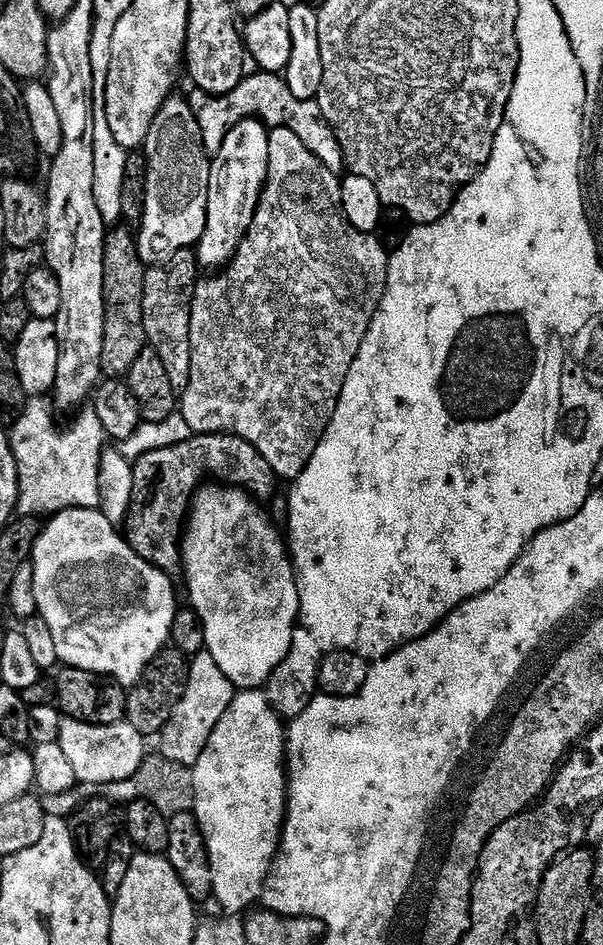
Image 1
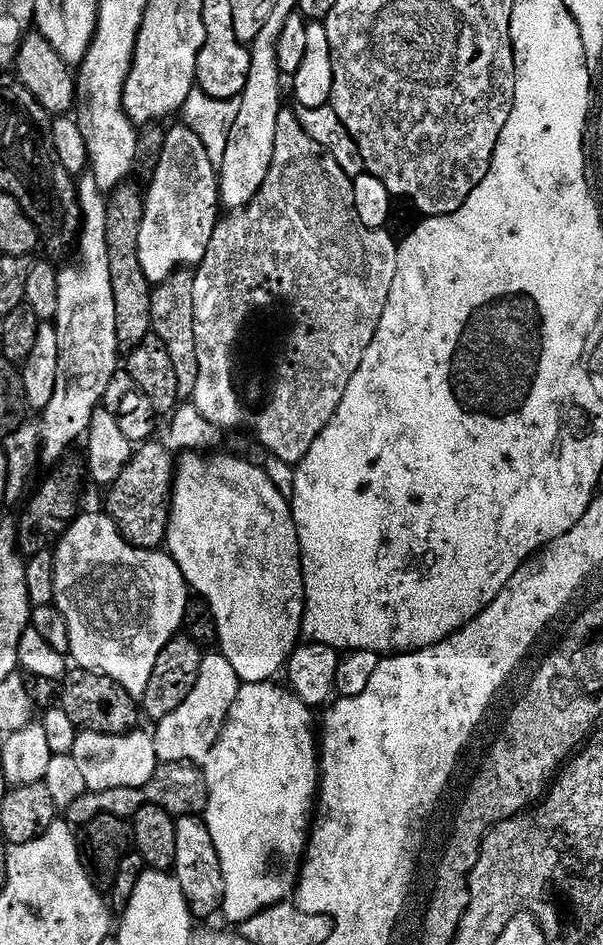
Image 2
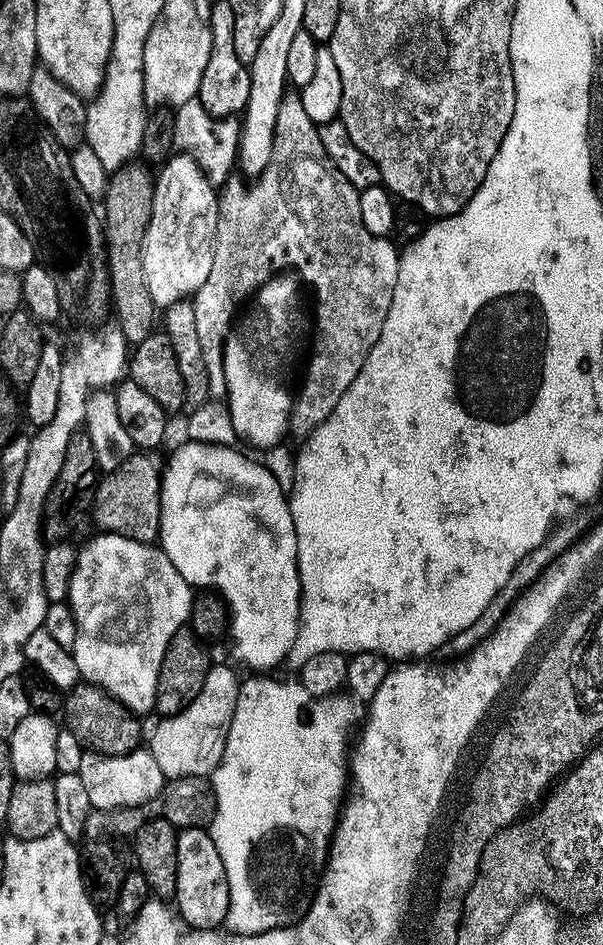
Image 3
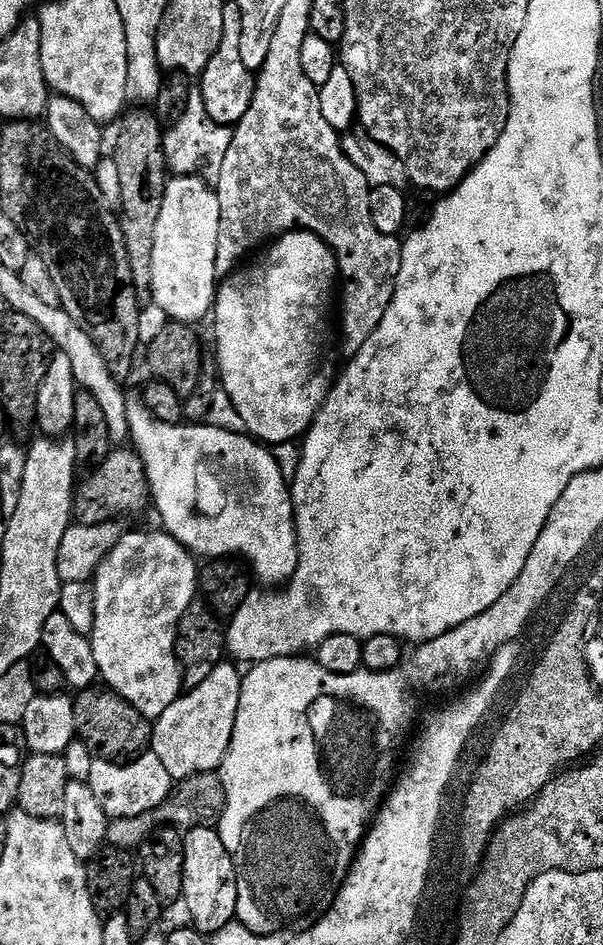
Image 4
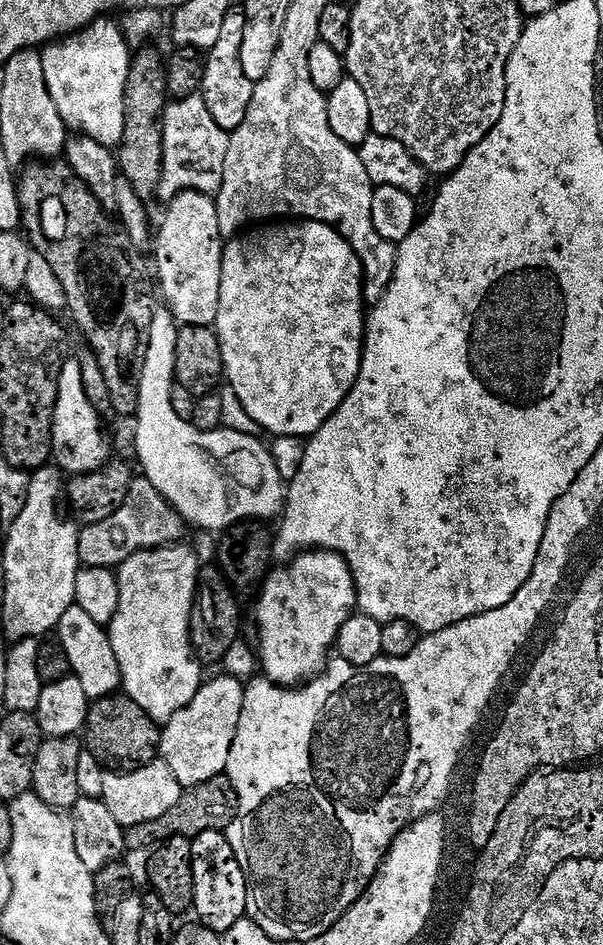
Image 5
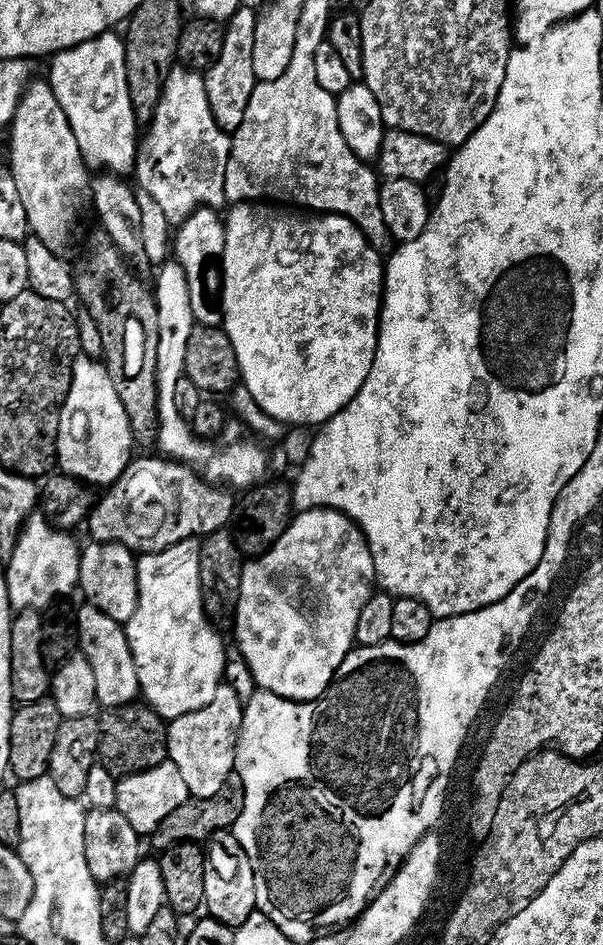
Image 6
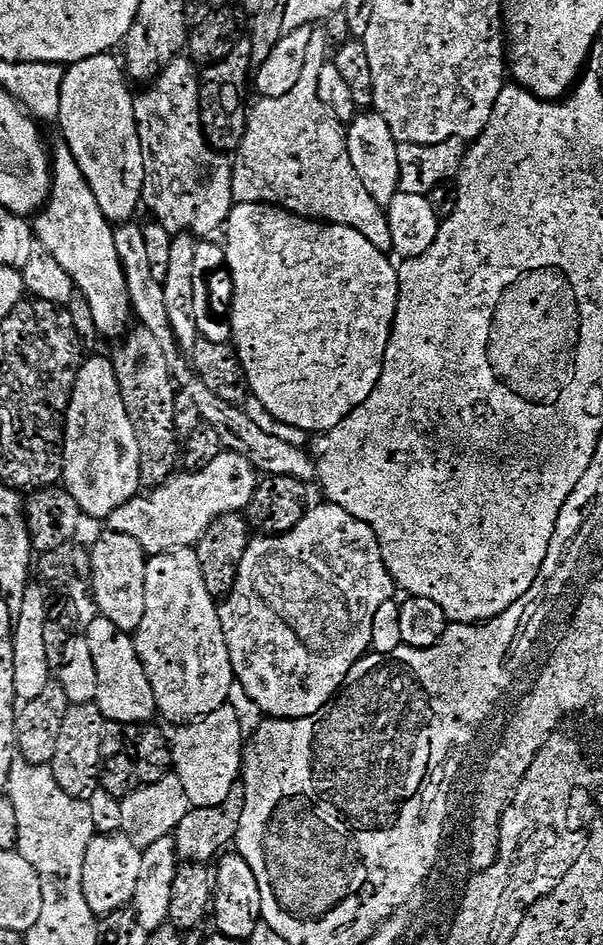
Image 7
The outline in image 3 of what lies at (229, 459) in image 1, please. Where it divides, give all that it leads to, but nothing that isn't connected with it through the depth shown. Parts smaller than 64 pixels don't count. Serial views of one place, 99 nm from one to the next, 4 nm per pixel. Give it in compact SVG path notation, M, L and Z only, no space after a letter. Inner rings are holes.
M152 454L132 455L97 483L90 516L96 519L101 533L128 536L143 544L155 545L159 541L164 482L161 461L159 464L154 457Z

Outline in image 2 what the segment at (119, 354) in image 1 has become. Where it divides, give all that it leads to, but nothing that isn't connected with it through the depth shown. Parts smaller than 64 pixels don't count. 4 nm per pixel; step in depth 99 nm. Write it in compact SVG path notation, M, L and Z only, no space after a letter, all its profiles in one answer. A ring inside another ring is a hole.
M125 182L115 188L107 197L108 209L106 210L106 251L110 254L110 286L114 290L114 314L116 315L116 329L118 330L118 342L121 349L131 350L139 346L147 336L152 332L152 315L150 314L150 306L152 305L153 285L149 284L146 274L142 270L142 262L138 262L138 234L142 234L142 218L144 217L144 198L145 193L138 185L133 182Z

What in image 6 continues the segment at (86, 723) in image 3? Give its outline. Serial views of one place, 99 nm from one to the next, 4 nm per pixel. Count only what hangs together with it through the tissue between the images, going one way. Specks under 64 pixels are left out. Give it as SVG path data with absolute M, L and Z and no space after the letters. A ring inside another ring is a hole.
M143 703L128 704L124 708L107 709L99 717L100 750L98 764L115 778L137 776L169 763L168 730L159 714Z

